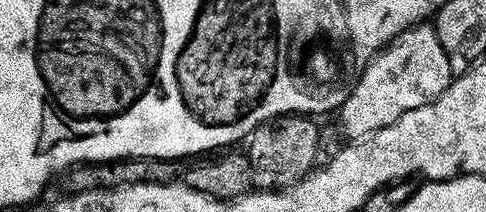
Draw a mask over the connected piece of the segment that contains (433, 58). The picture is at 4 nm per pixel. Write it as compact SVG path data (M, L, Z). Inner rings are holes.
M426 22L411 26L367 62L366 68L359 74L358 80L351 87L349 96L339 109L345 138L358 140L366 138L380 128L390 127L397 117L403 116L405 112L435 100L448 87L452 77L448 57L445 56L444 49L441 48L440 41L437 40L434 25Z

